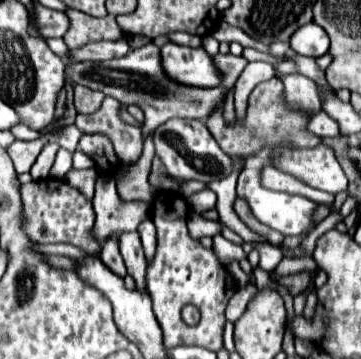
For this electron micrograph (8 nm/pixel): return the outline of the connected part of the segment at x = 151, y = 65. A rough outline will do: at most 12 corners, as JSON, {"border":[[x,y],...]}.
{"border":[[153,42],[67,72],[145,112],[144,140],[169,118],[205,122],[223,86],[171,80]]}

